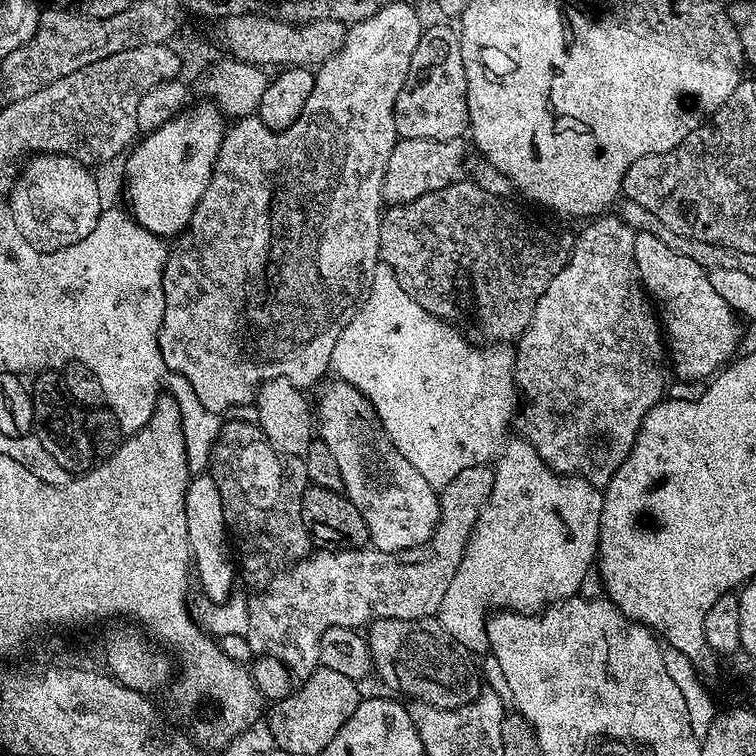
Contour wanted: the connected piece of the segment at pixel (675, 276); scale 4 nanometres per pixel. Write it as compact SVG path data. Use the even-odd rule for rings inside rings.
M636 232L634 262L645 293L658 309L658 319L666 333L671 371L673 368L684 380L707 381L715 377L737 355L742 344L742 328L740 332L737 313L718 298L710 273L683 254L674 254L666 242L645 232Z

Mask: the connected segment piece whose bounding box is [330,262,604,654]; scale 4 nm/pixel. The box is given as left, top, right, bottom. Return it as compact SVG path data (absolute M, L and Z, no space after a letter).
M383 262L374 270L374 282L370 286L368 301L358 310L354 318L350 318L350 326L338 334L338 342L334 346L332 355L331 371L339 379L345 380L348 384L353 384L359 392L372 403L377 418L380 420L380 427L384 429L388 436L388 441L396 447L398 454L426 478L434 486L449 484L462 470L473 468L479 464L487 465L488 460L496 456L494 471L492 473L492 492L488 496L488 503L480 511L478 522L474 526L472 536L468 539L468 545L464 551L464 561L460 563L460 568L454 574L450 586L446 590L448 600L442 598L444 605L444 621L441 626L448 631L455 640L462 646L466 646L468 651L479 654L488 648L488 635L484 632L486 617L490 610L507 610L509 612L522 612L525 614L539 614L545 608L562 600L570 600L581 591L580 587L584 584L584 579L588 576L588 571L593 571L594 561L598 556L600 546L600 519L602 518L602 506L604 505L604 493L590 482L586 482L580 476L562 476L552 471L548 464L536 453L534 445L528 443L523 438L508 440L508 427L514 424L514 417L518 412L518 389L516 386L516 353L508 346L484 346L488 348L475 348L466 337L460 332L459 327L453 326L449 321L440 320L434 314L422 310L406 290L398 282L394 270L390 265Z

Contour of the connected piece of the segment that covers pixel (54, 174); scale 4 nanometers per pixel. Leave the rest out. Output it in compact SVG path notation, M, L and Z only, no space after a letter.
M58 152L36 154L28 162L19 169L10 193L18 234L39 252L56 252L86 238L94 230L102 211L100 188L88 173L91 171L75 156Z

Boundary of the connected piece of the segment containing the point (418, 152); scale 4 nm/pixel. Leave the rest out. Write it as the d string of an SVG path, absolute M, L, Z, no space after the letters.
M434 138L397 139L394 150L390 154L390 162L386 166L386 174L382 182L384 204L395 206L409 204L414 198L422 198L422 194L442 190L446 186L457 183L465 175L463 139L435 140Z

